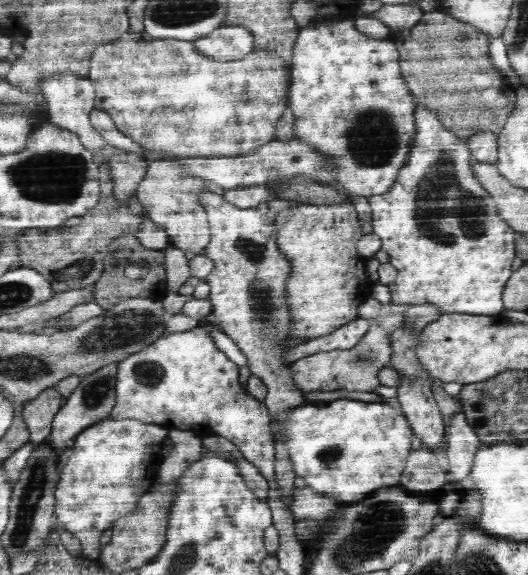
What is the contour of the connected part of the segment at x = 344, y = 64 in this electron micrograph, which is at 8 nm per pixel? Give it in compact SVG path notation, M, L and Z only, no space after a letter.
M342 20L332 25L312 24L298 31L294 43L291 111L294 113L294 136L312 145L336 164L332 185L350 194L369 198L389 191L396 184L402 167L409 161L413 139L417 131L416 98L402 79L397 45L389 39L372 39L358 31L353 20Z

